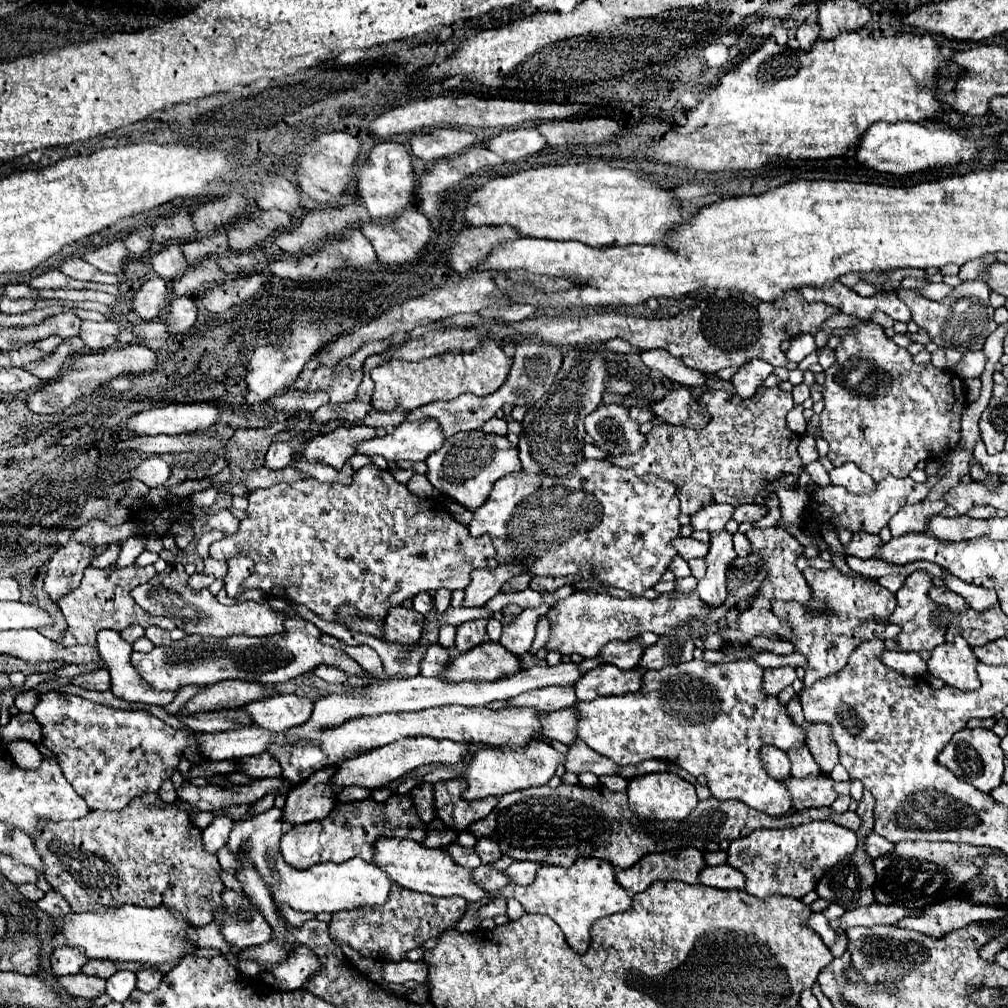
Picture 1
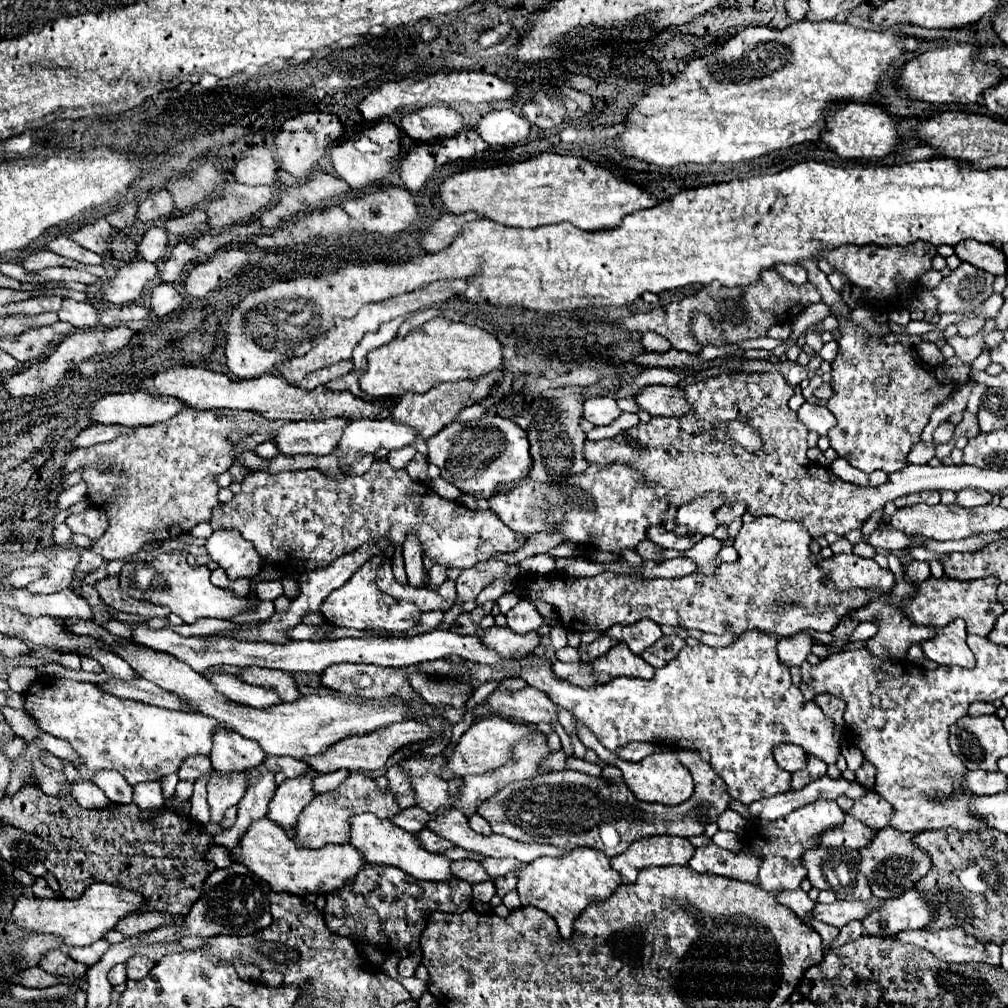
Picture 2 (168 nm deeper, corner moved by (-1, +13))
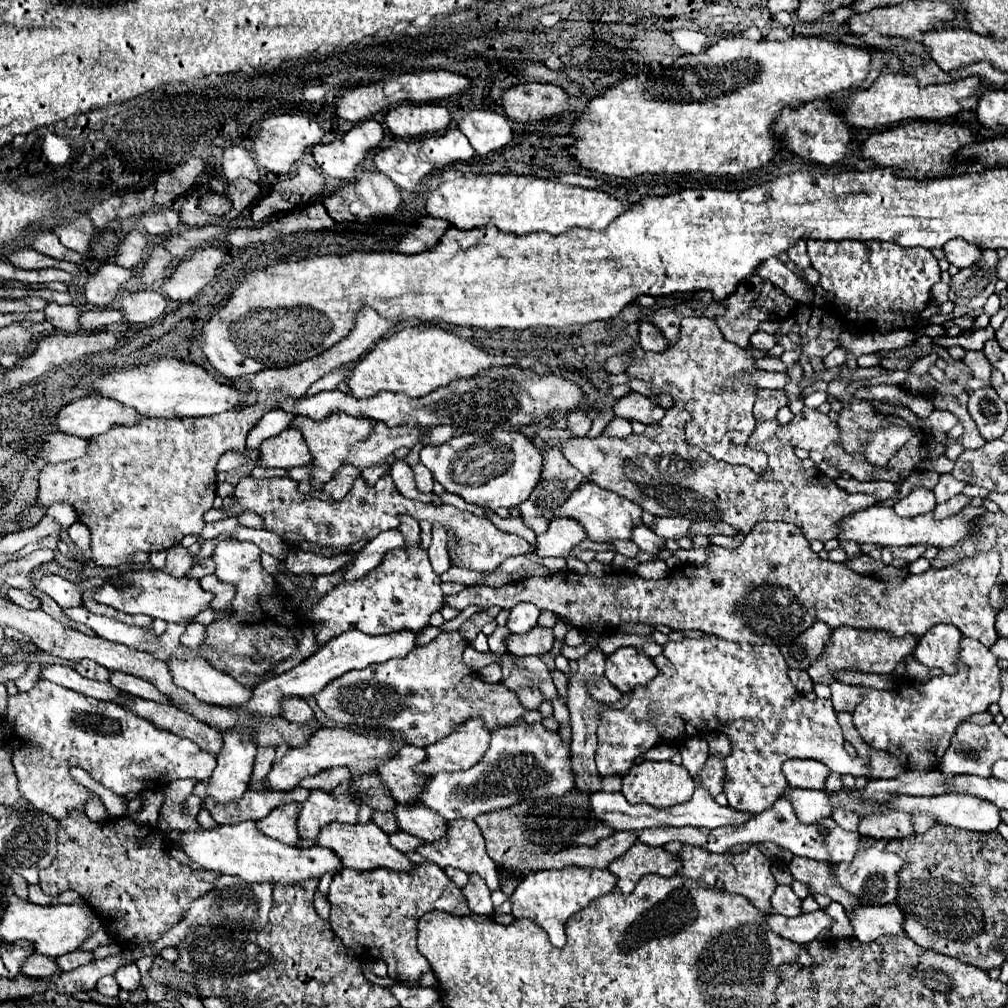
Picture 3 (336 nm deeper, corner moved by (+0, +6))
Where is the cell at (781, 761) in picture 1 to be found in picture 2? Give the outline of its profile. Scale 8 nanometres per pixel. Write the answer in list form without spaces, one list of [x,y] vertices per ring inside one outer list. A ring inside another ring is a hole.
[[[778,744],[778,748],[774,748],[774,758],[778,766],[788,772],[806,768],[806,752],[794,744]]]

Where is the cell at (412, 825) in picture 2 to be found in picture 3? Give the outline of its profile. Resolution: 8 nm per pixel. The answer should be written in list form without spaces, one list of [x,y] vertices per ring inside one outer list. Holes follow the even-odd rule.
[[[373,811],[371,821],[373,821],[379,829],[383,829],[385,833],[395,833],[395,831],[399,831],[399,827],[397,827],[397,823],[395,823],[395,815],[389,813],[389,811],[387,811],[387,813]]]

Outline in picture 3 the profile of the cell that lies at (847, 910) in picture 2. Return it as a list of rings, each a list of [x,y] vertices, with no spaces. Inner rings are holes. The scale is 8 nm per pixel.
[[[819,909],[815,913],[801,913],[797,917],[783,917],[779,913],[771,913],[767,915],[767,923],[777,935],[803,945],[813,941],[821,931],[829,929],[833,919]]]

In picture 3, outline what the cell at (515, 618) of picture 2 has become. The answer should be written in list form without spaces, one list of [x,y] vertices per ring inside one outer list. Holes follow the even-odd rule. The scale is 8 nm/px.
[[[517,603],[511,609],[507,627],[511,633],[525,633],[537,625],[537,617],[539,617],[539,609],[533,603]]]

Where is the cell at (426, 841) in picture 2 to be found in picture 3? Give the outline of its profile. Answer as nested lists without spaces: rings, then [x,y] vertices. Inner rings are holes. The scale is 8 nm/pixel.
[[[395,831],[393,835],[389,835],[389,843],[393,845],[393,847],[397,847],[399,851],[415,851],[419,845],[423,845],[423,841],[421,839],[417,839],[417,837],[413,837],[413,835],[409,835],[409,833],[403,833],[403,831]]]

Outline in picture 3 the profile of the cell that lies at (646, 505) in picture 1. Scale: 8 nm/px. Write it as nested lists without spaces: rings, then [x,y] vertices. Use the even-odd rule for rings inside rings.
[[[583,483],[569,499],[555,511],[555,517],[571,517],[583,523],[587,537],[591,541],[611,541],[611,539],[631,539],[631,531],[635,525],[641,523],[641,507],[637,503],[631,503],[623,497],[619,497],[613,491],[601,489],[595,483]]]

